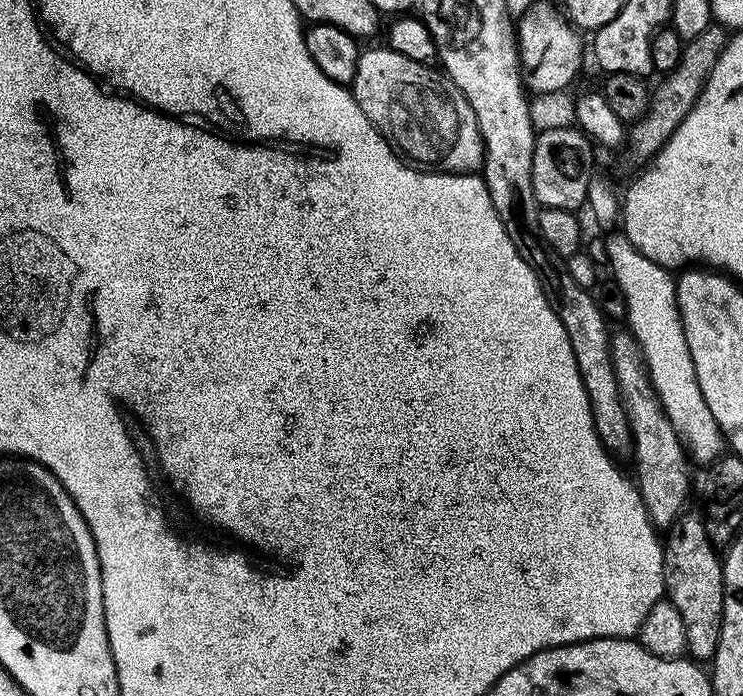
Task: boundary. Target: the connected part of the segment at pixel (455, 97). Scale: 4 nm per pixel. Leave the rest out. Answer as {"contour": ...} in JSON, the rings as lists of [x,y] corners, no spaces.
{"contour":[[[387,46],[365,47],[358,58],[350,95],[393,153],[417,173],[476,174],[483,169],[484,143],[474,110],[443,71],[406,58]]]}

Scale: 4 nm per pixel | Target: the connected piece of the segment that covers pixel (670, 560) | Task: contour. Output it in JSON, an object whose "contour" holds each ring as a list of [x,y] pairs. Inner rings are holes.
{"contour":[[[685,511],[667,529],[664,546],[664,591],[686,626],[686,652],[693,661],[708,662],[716,655],[724,621],[724,566],[721,553],[707,536],[699,511]]]}

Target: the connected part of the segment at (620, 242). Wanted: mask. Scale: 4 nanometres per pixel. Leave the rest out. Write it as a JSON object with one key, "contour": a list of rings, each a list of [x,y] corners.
{"contour":[[[613,231],[607,237],[607,245],[611,252],[611,279],[615,287],[623,291],[627,319],[632,320],[630,331],[643,349],[644,359],[648,362],[648,376],[656,385],[664,413],[685,445],[690,448],[723,449],[726,441],[720,435],[714,414],[704,407],[702,390],[696,384],[694,362],[688,359],[686,338],[680,326],[678,298],[674,294],[673,273],[658,266],[658,262],[650,262],[650,258],[639,252],[623,231]]]}

